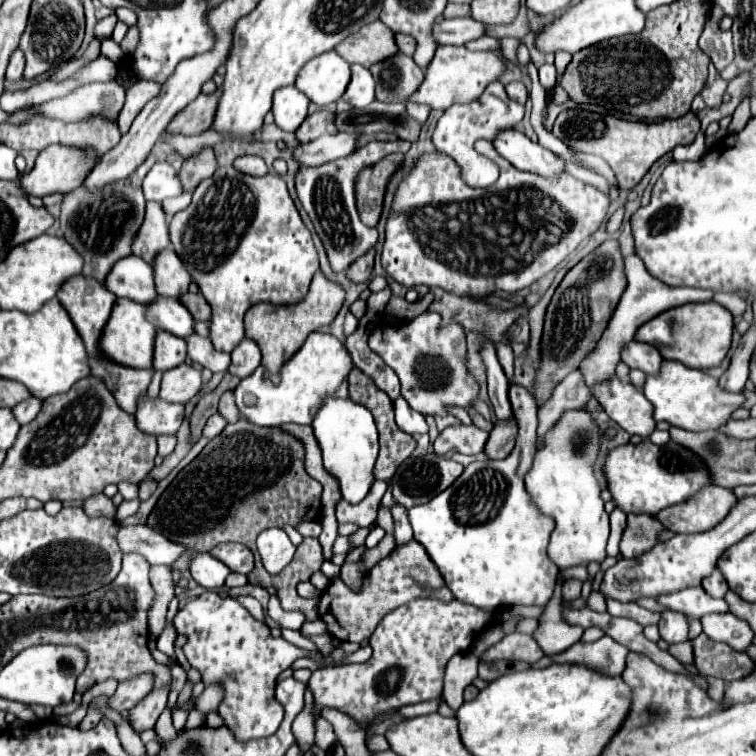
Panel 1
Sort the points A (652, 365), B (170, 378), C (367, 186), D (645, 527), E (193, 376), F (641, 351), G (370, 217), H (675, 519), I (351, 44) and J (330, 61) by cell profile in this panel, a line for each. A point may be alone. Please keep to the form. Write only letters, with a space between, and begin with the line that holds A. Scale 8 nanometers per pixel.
A F
B E
C G
D
H
I
J

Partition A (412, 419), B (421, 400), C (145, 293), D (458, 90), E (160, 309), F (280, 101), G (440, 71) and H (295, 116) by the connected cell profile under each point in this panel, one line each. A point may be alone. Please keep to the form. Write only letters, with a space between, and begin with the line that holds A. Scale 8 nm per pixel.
A
B
C
D G
E
F H

